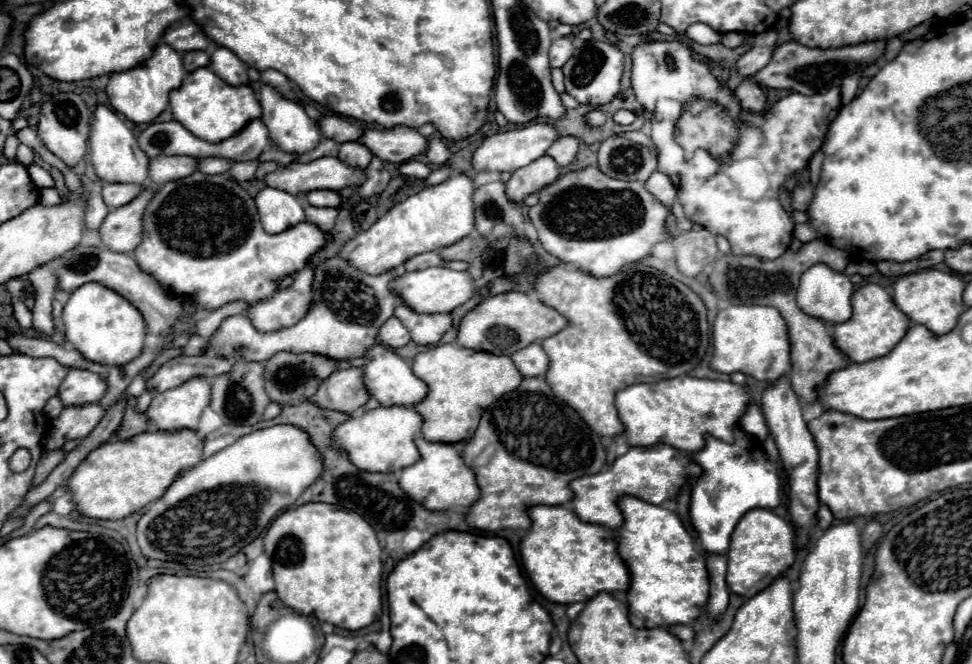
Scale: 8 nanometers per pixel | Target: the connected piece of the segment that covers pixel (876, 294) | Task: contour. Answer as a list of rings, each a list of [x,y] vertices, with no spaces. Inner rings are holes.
[[[864,285],[852,295],[852,317],[846,323],[834,325],[834,343],[844,351],[852,363],[866,363],[868,359],[884,357],[904,337],[910,327],[908,315],[904,315],[890,293],[880,285]]]

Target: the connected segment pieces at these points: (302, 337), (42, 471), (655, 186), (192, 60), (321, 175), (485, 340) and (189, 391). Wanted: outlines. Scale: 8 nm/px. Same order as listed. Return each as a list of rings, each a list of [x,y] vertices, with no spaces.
[[[340,257],[328,259],[316,267],[314,279],[314,303],[310,313],[300,319],[294,327],[272,331],[272,333],[258,333],[244,315],[234,315],[222,321],[220,329],[210,337],[210,351],[218,357],[232,357],[244,355],[250,361],[266,361],[278,351],[292,351],[292,353],[320,353],[332,359],[352,359],[362,357],[368,347],[374,347],[380,327],[394,315],[394,307],[398,299],[388,289],[388,281],[392,279],[394,271],[384,275],[366,275],[354,269]]]
[[[60,449],[60,451],[46,451],[46,453],[42,455],[38,467],[36,467],[36,475],[34,475],[34,479],[32,479],[32,487],[38,487],[40,483],[44,483],[46,477],[50,475],[50,471],[52,471],[62,459],[64,459],[64,451],[62,451],[62,449]]]
[[[654,171],[650,175],[650,179],[646,181],[646,189],[656,197],[660,199],[664,205],[672,205],[676,201],[676,187],[672,185],[672,181],[668,179],[668,175],[660,173],[660,171]]]
[[[186,51],[182,53],[182,63],[184,63],[184,69],[192,73],[200,67],[206,67],[210,63],[210,55],[206,51]]]
[[[320,157],[316,161],[310,163],[290,163],[284,165],[280,169],[276,169],[274,173],[268,173],[264,177],[268,187],[280,189],[280,191],[288,191],[290,195],[298,195],[298,193],[308,193],[314,189],[332,189],[332,191],[342,191],[344,187],[358,187],[364,181],[364,171],[356,171],[348,165],[344,165],[340,159],[334,157]]]
[[[508,291],[484,299],[462,319],[458,329],[458,343],[474,351],[488,351],[494,355],[514,355],[516,351],[528,347],[528,343],[548,339],[556,335],[556,331],[562,331],[564,327],[568,327],[568,319],[564,319],[556,309],[548,307],[546,303],[540,303],[538,297],[520,291]]]
[[[196,377],[180,387],[156,393],[152,410],[146,415],[156,431],[182,431],[196,429],[202,411],[210,403],[210,381]]]

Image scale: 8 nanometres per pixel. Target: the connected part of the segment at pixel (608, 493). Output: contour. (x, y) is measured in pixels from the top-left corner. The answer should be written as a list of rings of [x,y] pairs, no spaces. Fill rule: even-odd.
[[[650,445],[650,447],[630,447],[630,451],[618,457],[610,467],[606,467],[598,475],[586,475],[574,479],[570,489],[574,491],[574,511],[586,523],[606,525],[610,529],[620,529],[624,517],[620,513],[618,501],[624,495],[638,497],[652,505],[662,505],[664,501],[676,499],[680,489],[688,479],[698,479],[702,467],[690,457],[680,453],[670,445]]]

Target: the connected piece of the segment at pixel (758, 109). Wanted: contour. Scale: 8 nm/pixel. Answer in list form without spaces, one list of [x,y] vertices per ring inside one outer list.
[[[744,79],[738,89],[734,91],[734,97],[738,99],[738,105],[744,109],[744,111],[750,111],[750,113],[764,113],[768,109],[768,103],[766,103],[766,95],[762,91],[762,87],[750,79]]]

